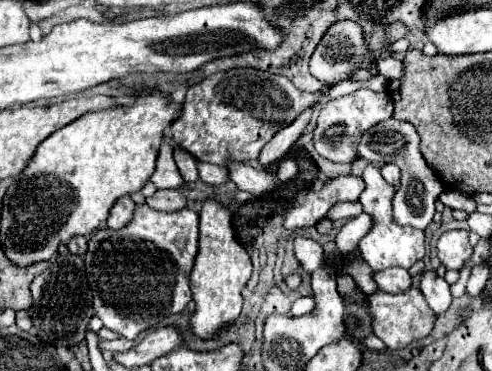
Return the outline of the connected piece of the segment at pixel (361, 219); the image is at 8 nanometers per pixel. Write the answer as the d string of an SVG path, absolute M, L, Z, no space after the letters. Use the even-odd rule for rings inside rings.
M360 213L358 217L350 219L340 233L336 235L336 247L342 255L348 255L352 251L356 251L358 241L372 229L372 217L368 213Z

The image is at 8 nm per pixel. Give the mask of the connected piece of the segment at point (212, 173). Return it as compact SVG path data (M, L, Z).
M198 163L198 173L200 173L200 179L210 185L220 185L228 179L228 175L226 175L228 171L224 167L210 165L210 163Z

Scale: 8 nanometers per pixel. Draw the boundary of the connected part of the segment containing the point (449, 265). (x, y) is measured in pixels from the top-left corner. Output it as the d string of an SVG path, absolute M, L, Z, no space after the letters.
M446 231L438 239L438 259L446 269L462 269L464 261L470 259L472 247L468 243L468 231Z

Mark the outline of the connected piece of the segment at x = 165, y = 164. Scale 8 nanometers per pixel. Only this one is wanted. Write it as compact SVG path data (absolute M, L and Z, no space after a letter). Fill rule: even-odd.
M162 145L160 147L160 155L156 161L156 171L150 179L158 189L180 189L184 185L184 179L172 159L172 147L170 145Z

